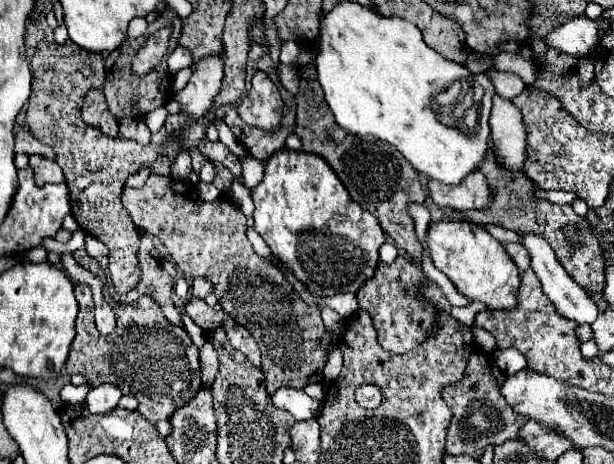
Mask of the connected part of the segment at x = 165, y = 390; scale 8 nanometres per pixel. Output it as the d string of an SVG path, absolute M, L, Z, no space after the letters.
M90 297L90 345L82 345L82 311L80 311L78 319L76 319L76 337L72 341L70 355L66 361L66 371L68 371L68 375L74 375L74 373L84 375L92 387L102 385L102 383L112 383L112 377L116 377L114 383L120 391L134 391L134 395L138 399L138 411L150 423L156 423L160 419L170 419L170 415L178 407L188 403L188 399L192 399L202 385L198 347L192 343L190 335L182 327L176 327L170 321L166 321L162 311L158 311L158 303L154 303L150 297L142 297L130 305L124 305L124 303L118 305L116 329L112 335L100 335L96 331L92 297Z

